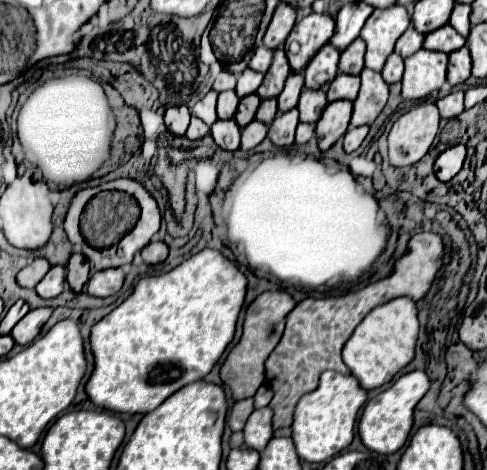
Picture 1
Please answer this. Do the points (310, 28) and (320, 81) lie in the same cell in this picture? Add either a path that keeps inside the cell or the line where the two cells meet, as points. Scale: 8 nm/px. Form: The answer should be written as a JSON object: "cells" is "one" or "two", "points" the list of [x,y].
{"cells":"two","points":[[302,72],[305,69],[306,63],[309,63],[309,60],[311,60],[311,58],[313,58],[313,56],[325,44],[329,43]]}

